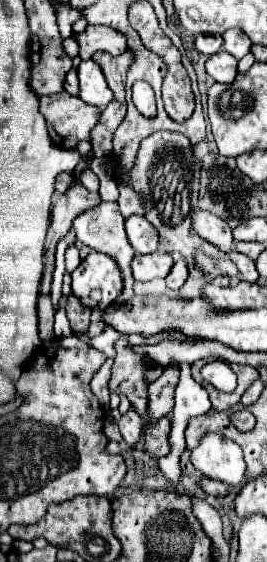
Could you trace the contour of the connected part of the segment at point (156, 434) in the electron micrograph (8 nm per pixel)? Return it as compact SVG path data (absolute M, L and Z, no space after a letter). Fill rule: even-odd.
M169 416L161 418L159 422L151 422L147 426L147 434L145 434L145 452L161 458L167 456L171 452L171 444L169 444L169 430L171 430L171 420Z

